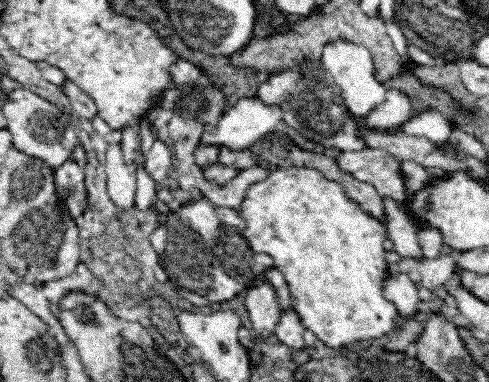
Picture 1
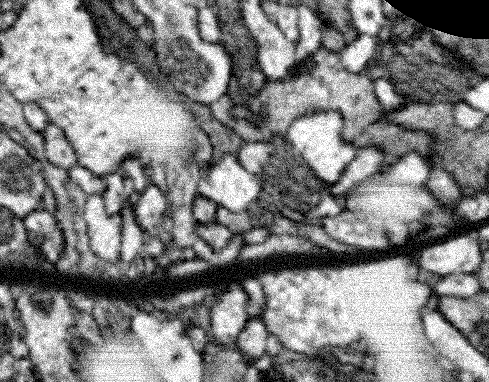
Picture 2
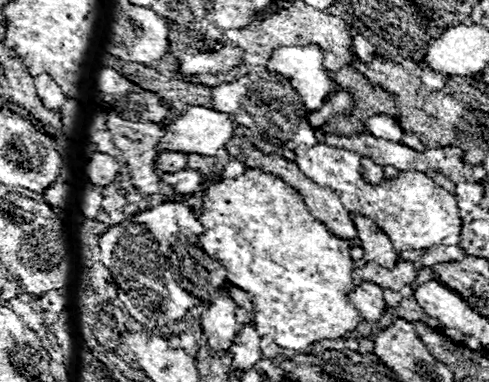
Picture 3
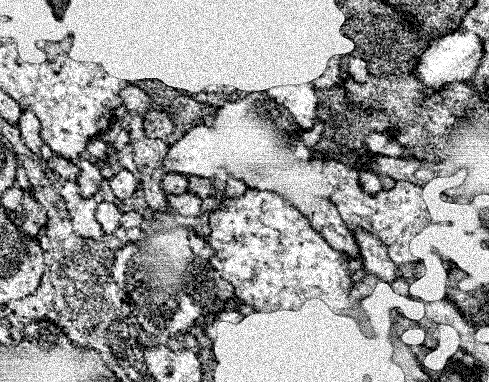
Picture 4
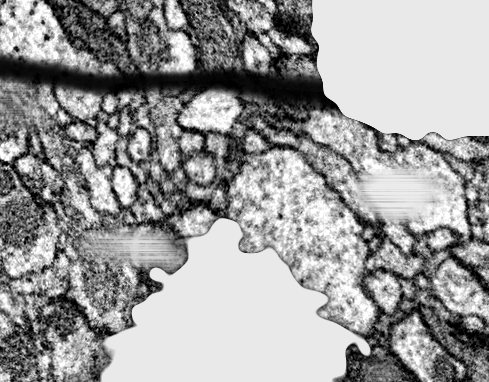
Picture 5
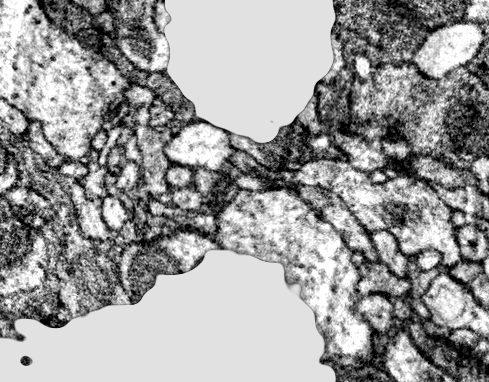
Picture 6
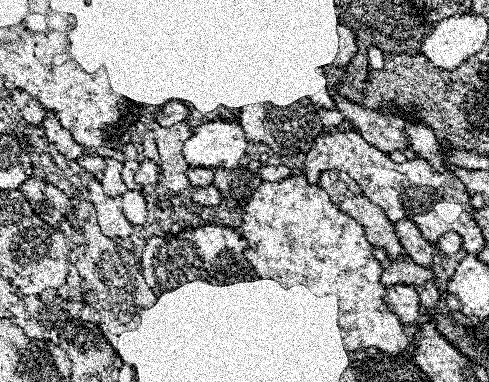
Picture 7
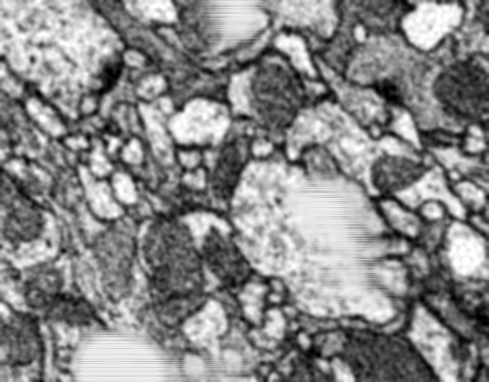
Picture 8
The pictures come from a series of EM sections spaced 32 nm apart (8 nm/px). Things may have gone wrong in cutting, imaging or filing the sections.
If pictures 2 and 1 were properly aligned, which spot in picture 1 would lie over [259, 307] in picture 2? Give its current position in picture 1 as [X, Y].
[291, 303]

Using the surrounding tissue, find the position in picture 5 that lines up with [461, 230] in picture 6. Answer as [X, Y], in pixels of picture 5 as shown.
[471, 208]

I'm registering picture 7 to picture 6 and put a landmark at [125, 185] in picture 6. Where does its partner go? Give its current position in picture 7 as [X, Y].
[145, 181]

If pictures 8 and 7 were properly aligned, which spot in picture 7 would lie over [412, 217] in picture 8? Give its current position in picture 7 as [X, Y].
[430, 248]

